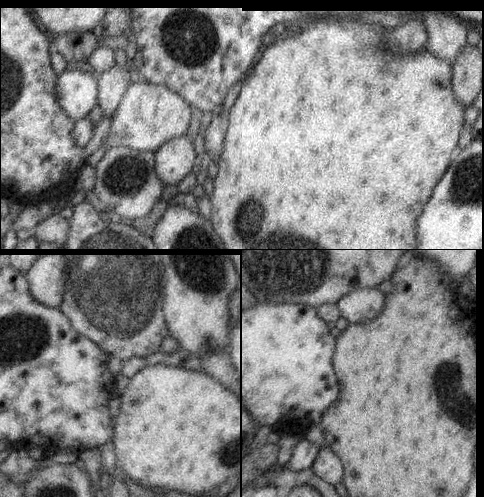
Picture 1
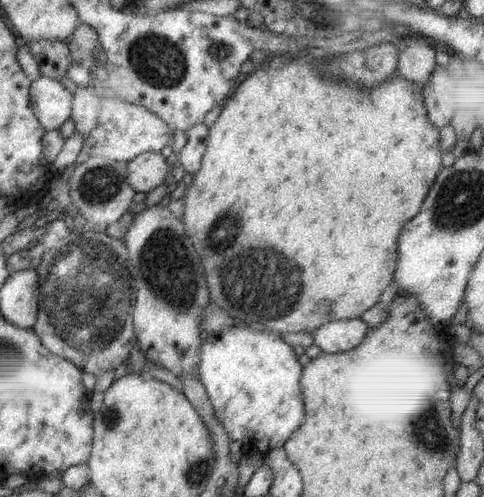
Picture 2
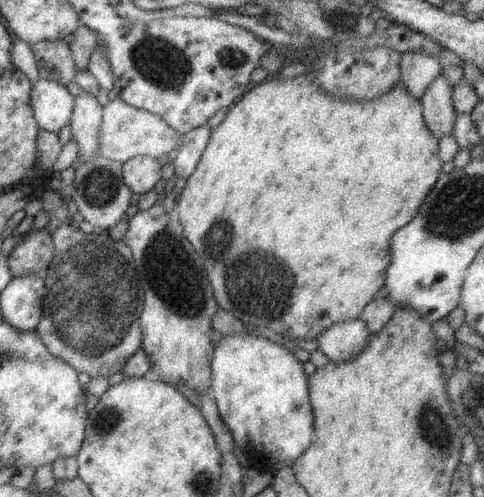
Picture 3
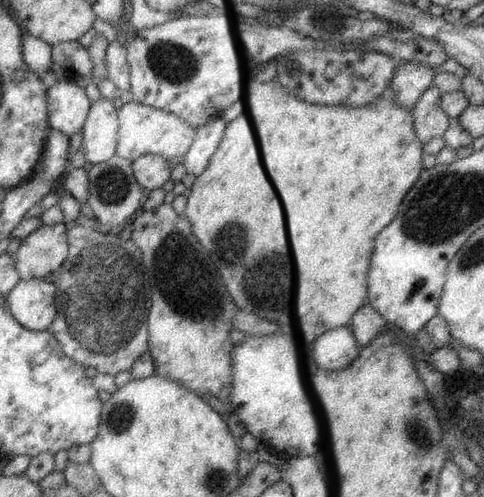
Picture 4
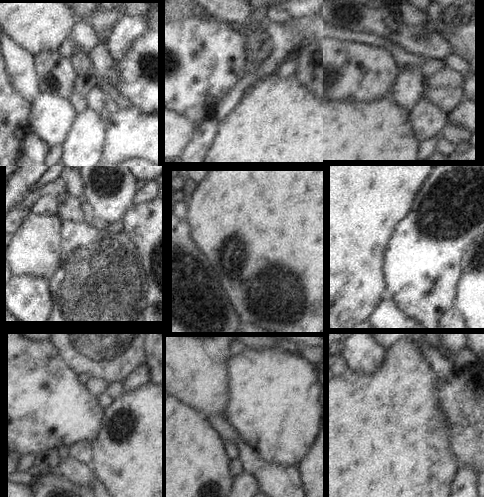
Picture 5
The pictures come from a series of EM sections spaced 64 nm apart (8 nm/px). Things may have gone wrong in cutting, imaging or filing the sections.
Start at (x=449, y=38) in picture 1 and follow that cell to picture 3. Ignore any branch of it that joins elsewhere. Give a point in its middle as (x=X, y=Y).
(x=417, y=70)

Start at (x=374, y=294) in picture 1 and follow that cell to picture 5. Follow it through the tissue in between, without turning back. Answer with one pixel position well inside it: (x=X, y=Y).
(x=363, y=354)

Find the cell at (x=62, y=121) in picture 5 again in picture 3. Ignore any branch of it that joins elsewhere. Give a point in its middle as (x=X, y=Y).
(x=52, y=105)

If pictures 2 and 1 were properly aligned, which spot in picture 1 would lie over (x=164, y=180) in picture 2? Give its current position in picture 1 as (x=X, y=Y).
(x=189, y=171)

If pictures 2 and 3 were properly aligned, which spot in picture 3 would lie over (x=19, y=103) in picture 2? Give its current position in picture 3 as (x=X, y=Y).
(x=19, y=102)

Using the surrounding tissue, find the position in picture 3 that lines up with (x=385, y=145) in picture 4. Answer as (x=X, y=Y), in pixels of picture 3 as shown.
(x=399, y=148)

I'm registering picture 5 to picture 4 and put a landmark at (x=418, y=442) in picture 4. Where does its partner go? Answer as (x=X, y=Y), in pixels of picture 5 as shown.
(x=435, y=441)

